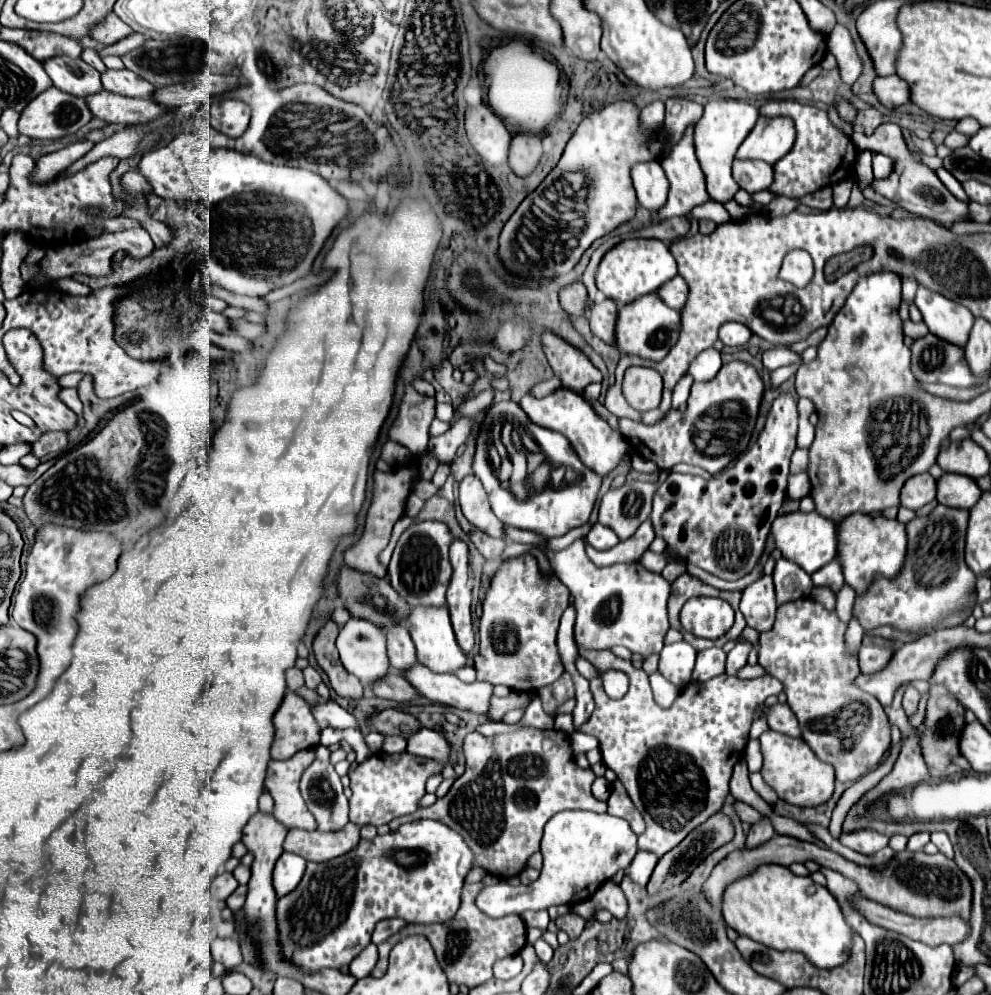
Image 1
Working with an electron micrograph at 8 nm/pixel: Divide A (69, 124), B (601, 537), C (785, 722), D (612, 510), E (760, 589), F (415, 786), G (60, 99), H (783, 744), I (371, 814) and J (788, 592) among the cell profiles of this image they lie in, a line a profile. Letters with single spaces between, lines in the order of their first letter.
A G
B
C
D
E
F I
H
J

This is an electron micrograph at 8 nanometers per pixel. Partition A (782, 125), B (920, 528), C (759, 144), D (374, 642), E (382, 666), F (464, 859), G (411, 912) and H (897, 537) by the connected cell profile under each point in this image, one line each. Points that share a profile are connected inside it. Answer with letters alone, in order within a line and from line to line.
A C
B
D E
F G
H

